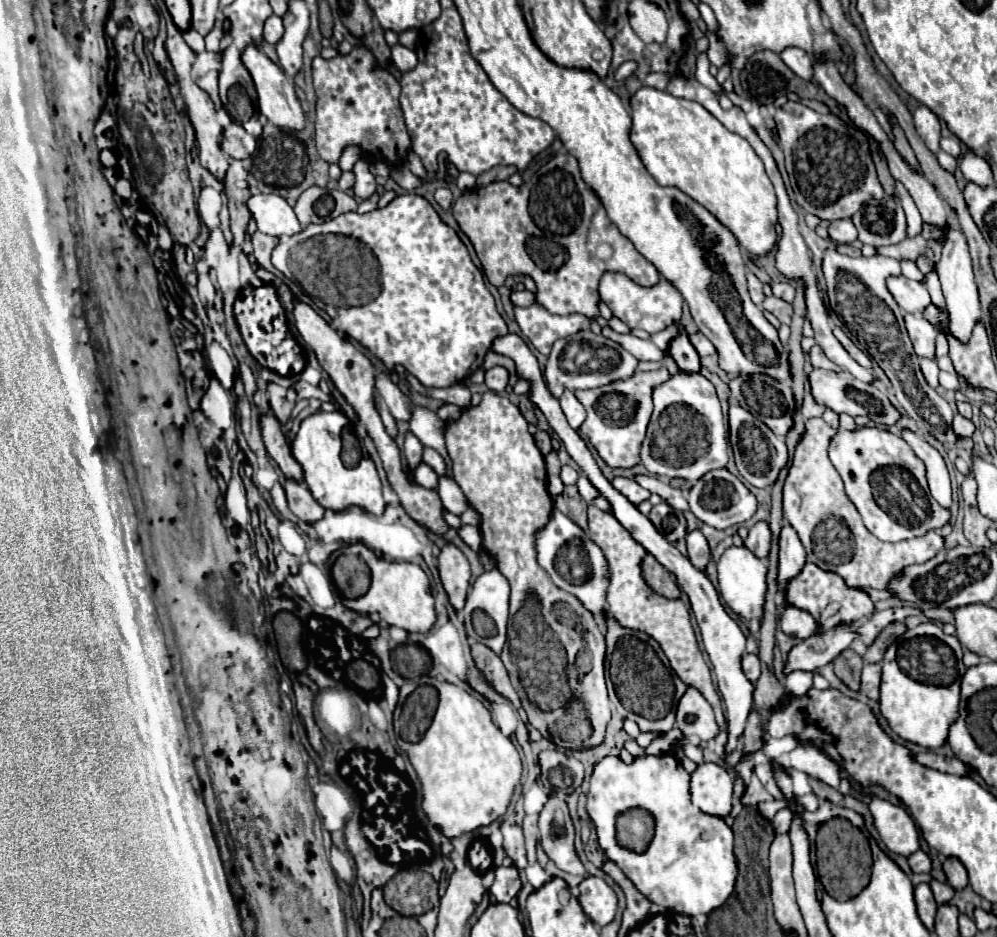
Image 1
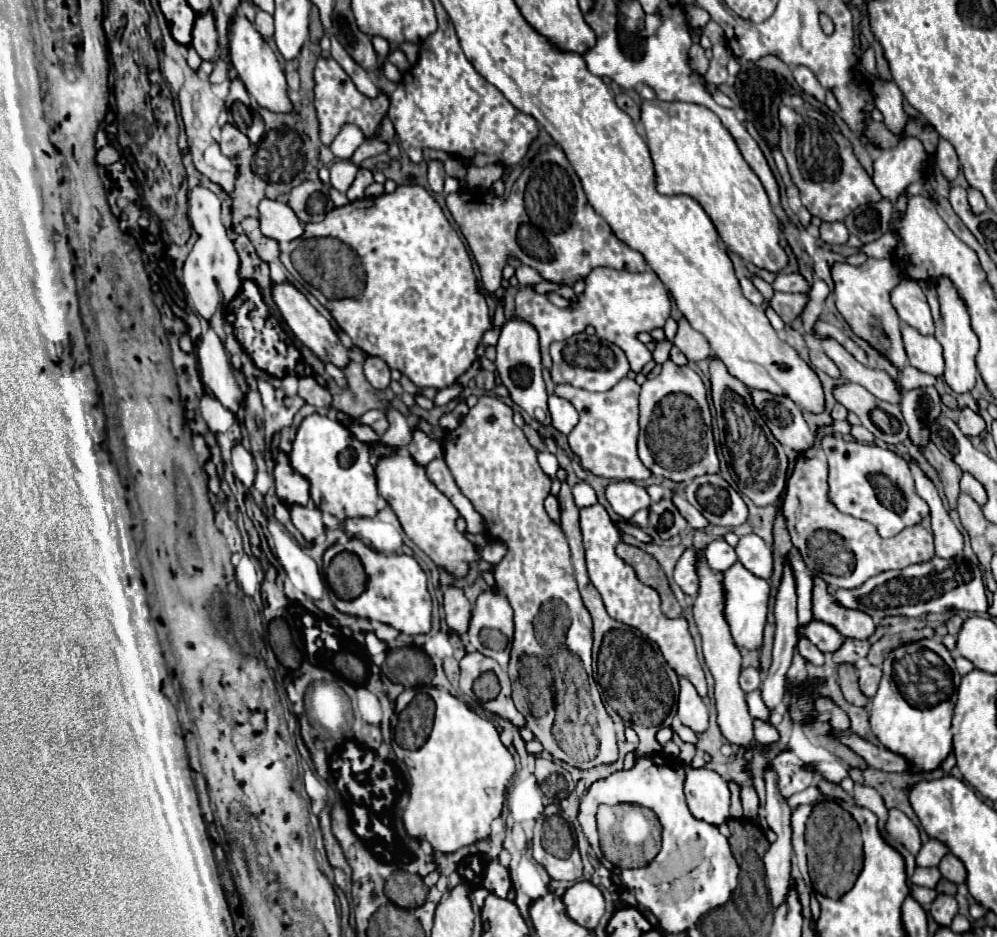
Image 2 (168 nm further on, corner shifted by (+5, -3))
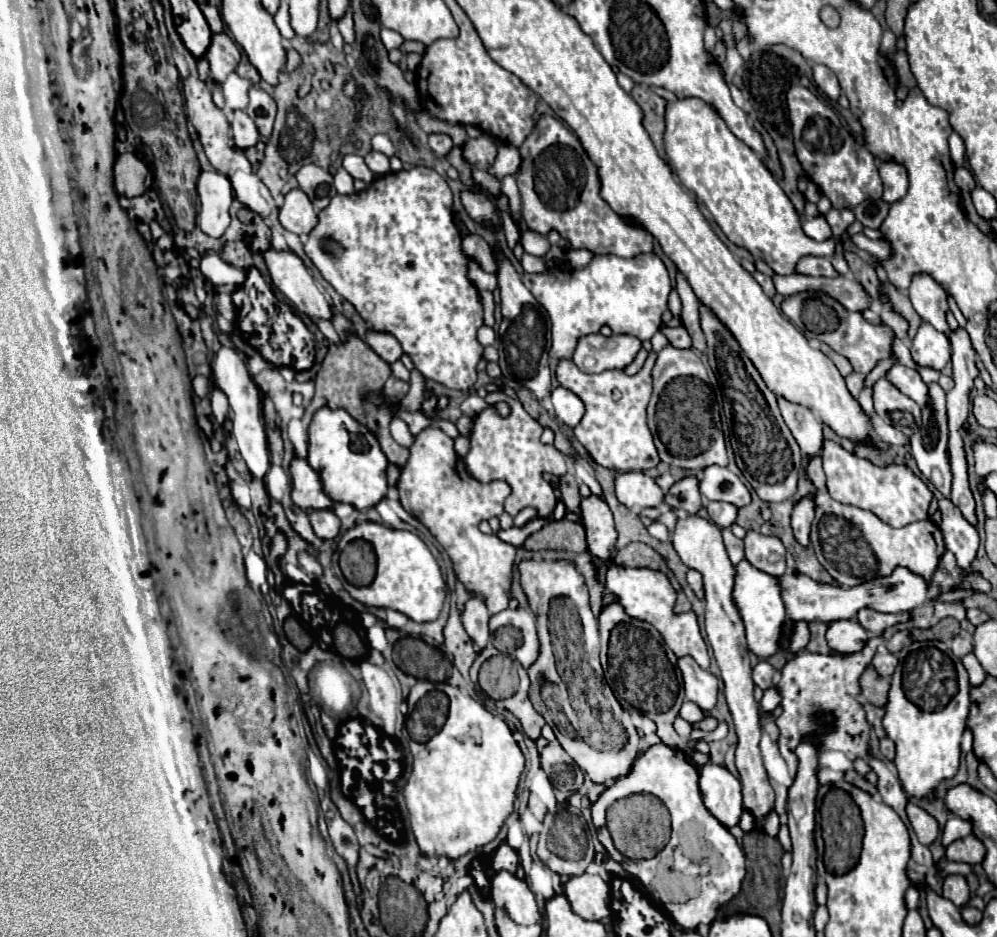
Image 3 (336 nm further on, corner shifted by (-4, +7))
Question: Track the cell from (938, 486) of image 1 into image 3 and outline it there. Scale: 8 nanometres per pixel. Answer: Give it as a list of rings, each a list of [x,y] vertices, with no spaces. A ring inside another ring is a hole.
[[[941,499],[939,501],[939,509],[943,513],[941,533],[943,533],[943,539],[945,539],[945,545],[955,555],[957,565],[963,571],[967,571],[969,565],[973,563],[977,547],[979,547],[977,529],[973,529],[961,517],[961,513],[957,513],[957,507],[949,499]]]

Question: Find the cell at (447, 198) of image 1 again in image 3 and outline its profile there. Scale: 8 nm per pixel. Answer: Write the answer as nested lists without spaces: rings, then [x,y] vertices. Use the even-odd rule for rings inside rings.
[[[431,133],[429,135],[429,147],[439,155],[439,157],[445,157],[449,153],[449,149],[453,147],[453,141],[449,135],[443,135],[443,133]]]

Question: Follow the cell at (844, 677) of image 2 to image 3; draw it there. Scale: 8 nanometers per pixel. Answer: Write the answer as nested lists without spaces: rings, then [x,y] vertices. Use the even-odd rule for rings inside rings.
[[[871,667],[861,675],[861,691],[863,691],[863,697],[869,703],[877,705],[877,707],[885,707],[887,693],[889,693],[889,685],[891,685],[891,681],[889,679],[883,679]]]

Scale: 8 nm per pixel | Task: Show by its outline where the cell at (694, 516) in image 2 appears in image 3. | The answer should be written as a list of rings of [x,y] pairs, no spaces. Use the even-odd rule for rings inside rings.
[[[709,501],[707,511],[713,523],[717,523],[719,527],[731,527],[737,519],[737,507],[725,501]]]

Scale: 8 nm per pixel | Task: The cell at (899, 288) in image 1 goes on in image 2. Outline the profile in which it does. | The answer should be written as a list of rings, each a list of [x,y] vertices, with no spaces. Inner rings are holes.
[[[910,279],[900,281],[892,289],[890,299],[892,299],[892,305],[894,305],[898,317],[904,323],[908,323],[910,327],[918,329],[924,335],[934,333],[934,321],[930,315],[926,295],[922,293],[922,289],[914,281],[910,281]]]

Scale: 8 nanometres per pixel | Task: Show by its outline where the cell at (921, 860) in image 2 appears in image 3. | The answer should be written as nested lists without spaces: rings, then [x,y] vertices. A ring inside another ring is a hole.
[[[957,815],[949,817],[945,829],[943,829],[943,845],[949,845],[961,837],[967,837],[973,831],[973,821],[971,819],[961,819]]]

